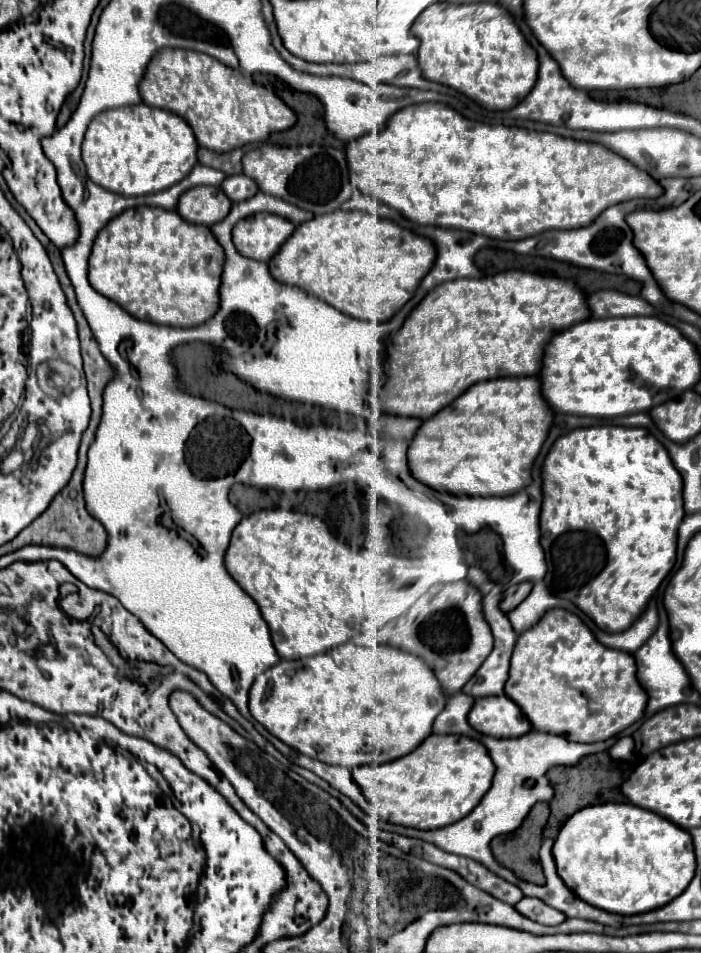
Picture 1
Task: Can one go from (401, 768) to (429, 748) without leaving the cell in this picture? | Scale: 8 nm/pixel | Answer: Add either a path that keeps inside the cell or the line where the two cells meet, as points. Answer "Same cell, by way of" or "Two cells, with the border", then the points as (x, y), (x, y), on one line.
Same cell, by way of (412, 758)

